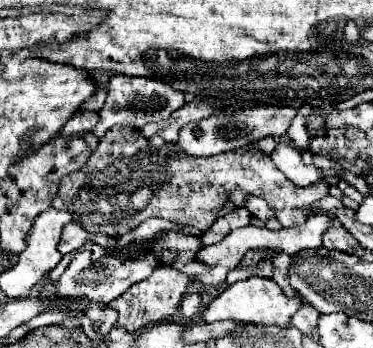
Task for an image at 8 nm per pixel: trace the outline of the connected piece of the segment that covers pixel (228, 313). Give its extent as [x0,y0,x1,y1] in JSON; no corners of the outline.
[203,277,303,327]

